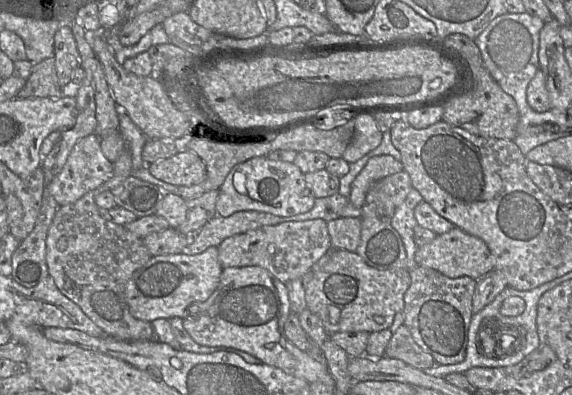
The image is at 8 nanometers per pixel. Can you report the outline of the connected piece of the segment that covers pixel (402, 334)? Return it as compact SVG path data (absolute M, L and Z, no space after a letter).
M405 325L400 326L392 335L385 356L401 360L419 370L432 368L436 364L433 357L416 344Z

